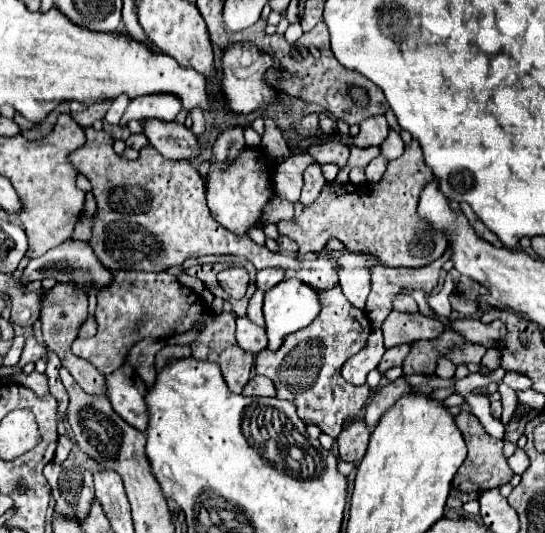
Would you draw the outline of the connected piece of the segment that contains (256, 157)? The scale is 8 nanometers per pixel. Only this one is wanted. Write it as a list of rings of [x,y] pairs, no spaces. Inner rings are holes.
[[[244,148],[240,156],[228,166],[228,170],[218,170],[214,162],[210,162],[206,200],[212,216],[232,232],[246,234],[246,228],[256,224],[264,212],[264,206],[274,198],[272,190],[272,166],[270,158],[262,156],[264,152],[258,148]]]

